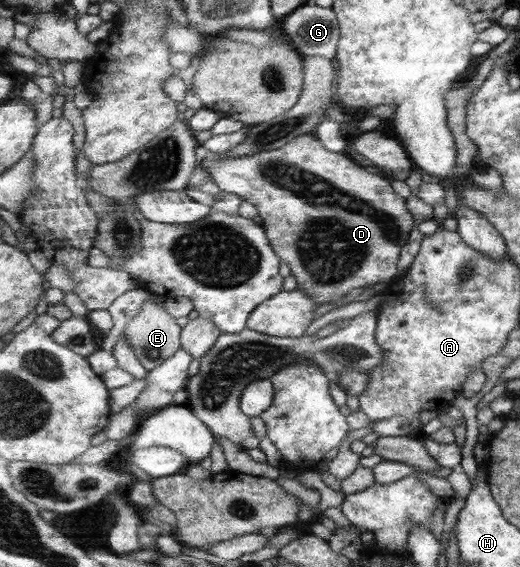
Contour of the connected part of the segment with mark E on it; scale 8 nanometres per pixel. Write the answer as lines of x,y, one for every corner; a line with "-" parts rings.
148,292
147,300
141,306
139,313
125,326
123,337
136,349
141,363
152,369
163,365
167,359
171,359
182,348
181,325
177,324
177,319
167,313
165,308
155,304
153,298
157,295

